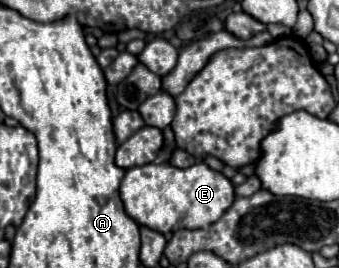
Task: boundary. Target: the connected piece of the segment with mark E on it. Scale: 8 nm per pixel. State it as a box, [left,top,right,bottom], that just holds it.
[121,163,235,235]

